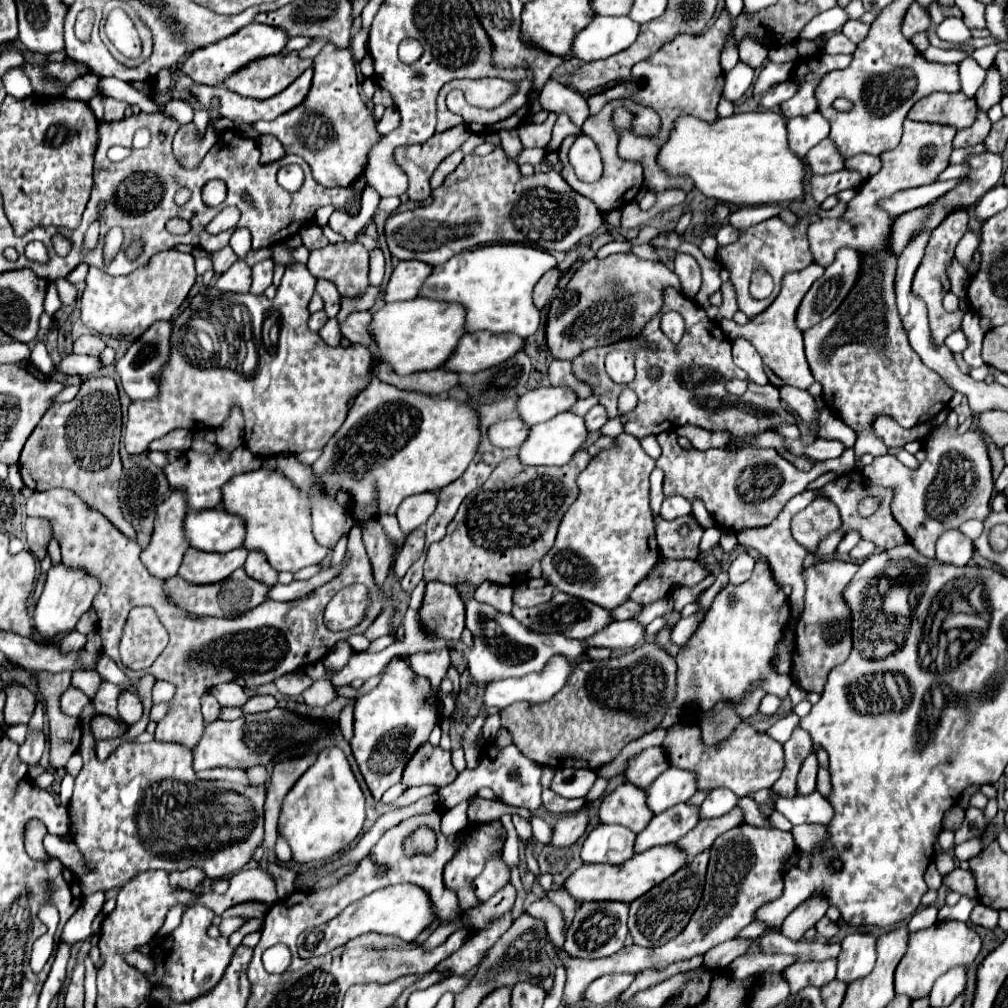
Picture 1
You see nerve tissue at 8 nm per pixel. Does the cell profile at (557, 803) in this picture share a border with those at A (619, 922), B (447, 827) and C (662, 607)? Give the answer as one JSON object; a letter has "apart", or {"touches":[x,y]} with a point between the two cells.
{"A":"apart","B":"apart","C":"apart"}

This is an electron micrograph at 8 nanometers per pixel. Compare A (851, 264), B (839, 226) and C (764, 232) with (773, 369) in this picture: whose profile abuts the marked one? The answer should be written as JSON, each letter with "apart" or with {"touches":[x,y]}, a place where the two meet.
{"A":{"touches":[801,301]},"B":{"touches":[806,358]},"C":{"touches":[780,288]}}

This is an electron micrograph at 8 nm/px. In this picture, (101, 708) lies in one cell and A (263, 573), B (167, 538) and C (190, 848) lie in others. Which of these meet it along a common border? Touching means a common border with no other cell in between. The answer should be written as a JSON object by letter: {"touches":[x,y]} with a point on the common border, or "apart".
{"A":"apart","B":"apart","C":{"touches":[93,707]}}

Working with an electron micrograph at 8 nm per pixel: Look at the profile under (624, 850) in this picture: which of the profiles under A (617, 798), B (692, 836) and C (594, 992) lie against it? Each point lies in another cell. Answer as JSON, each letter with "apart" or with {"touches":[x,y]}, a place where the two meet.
{"A":{"touches":[620,825]},"B":"apart","C":"apart"}

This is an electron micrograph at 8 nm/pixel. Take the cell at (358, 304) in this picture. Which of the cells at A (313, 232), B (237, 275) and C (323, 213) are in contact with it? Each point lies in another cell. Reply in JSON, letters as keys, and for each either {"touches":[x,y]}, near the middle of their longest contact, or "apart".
{"A":"apart","B":"apart","C":"apart"}

